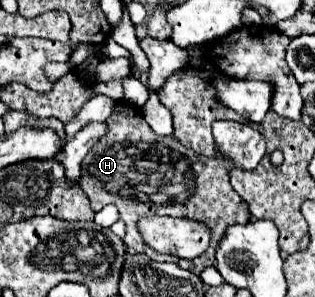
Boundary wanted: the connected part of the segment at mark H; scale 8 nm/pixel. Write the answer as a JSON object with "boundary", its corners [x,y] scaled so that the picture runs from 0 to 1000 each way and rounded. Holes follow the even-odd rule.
{"boundary":[[[378,343],[371,357],[384,364],[333,404],[340,451],[314,465],[257,545],[251,626],[276,653],[295,714],[314,714],[314,694],[340,687],[365,687],[378,700],[384,741],[403,754],[390,822],[410,848],[460,848],[498,882],[556,882],[613,923],[638,923],[657,896],[676,896],[683,815],[702,808],[721,761],[790,747],[790,707],[765,660],[733,633],[727,579],[765,552],[822,552],[841,525],[841,471],[797,424],[759,411],[683,411],[676,458],[689,519],[676,532],[651,532],[562,478],[549,458],[498,458],[460,411],[441,364],[397,343]],[[448,727],[549,727],[644,747],[670,774],[670,822],[613,875],[511,855],[454,815],[435,774]]]}

